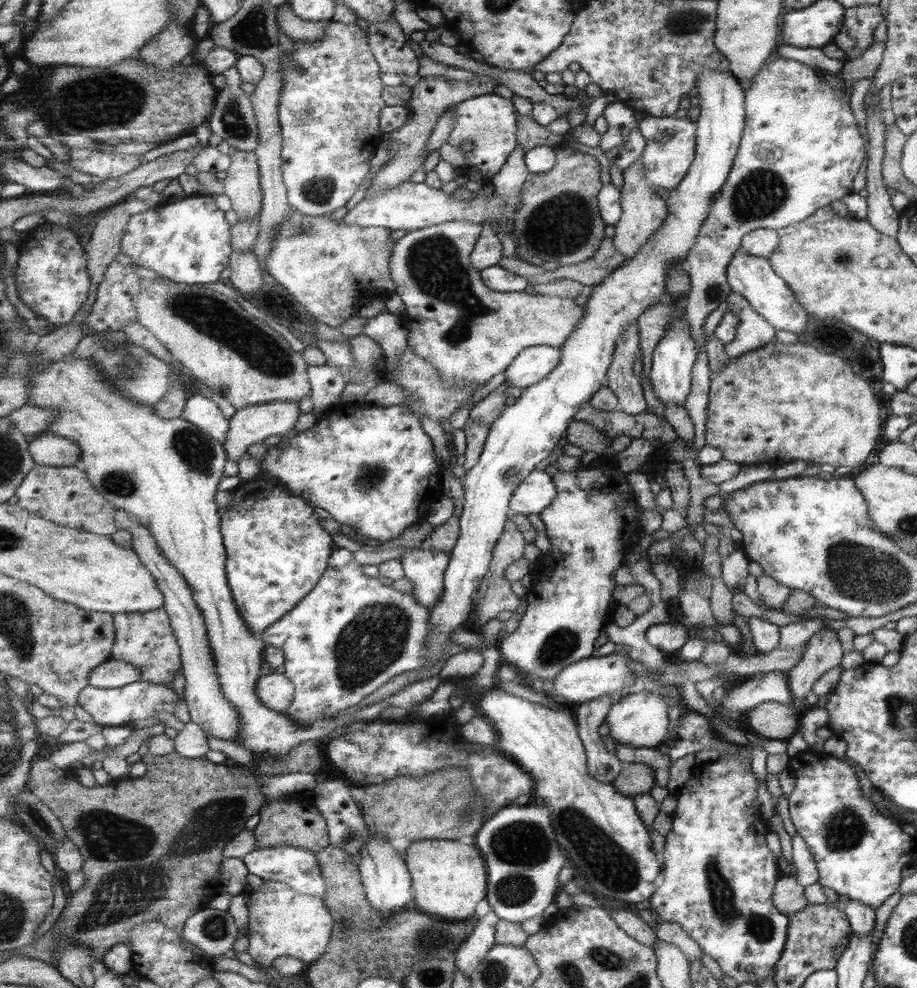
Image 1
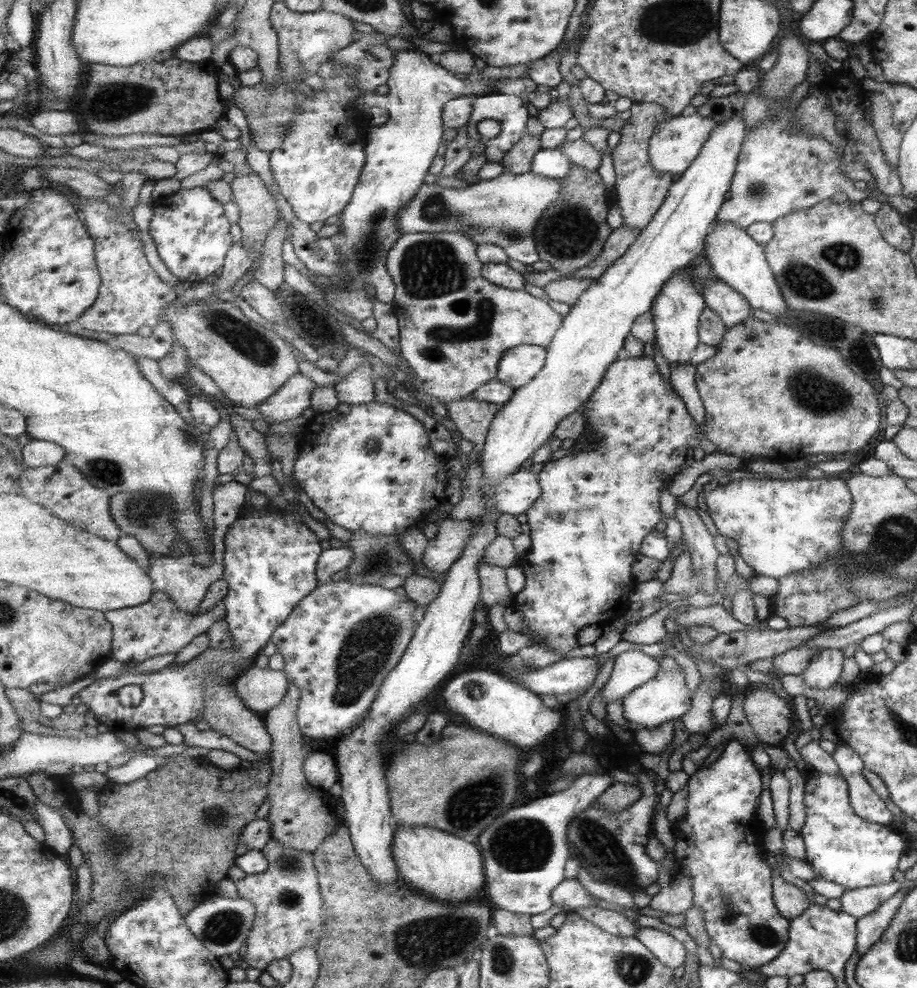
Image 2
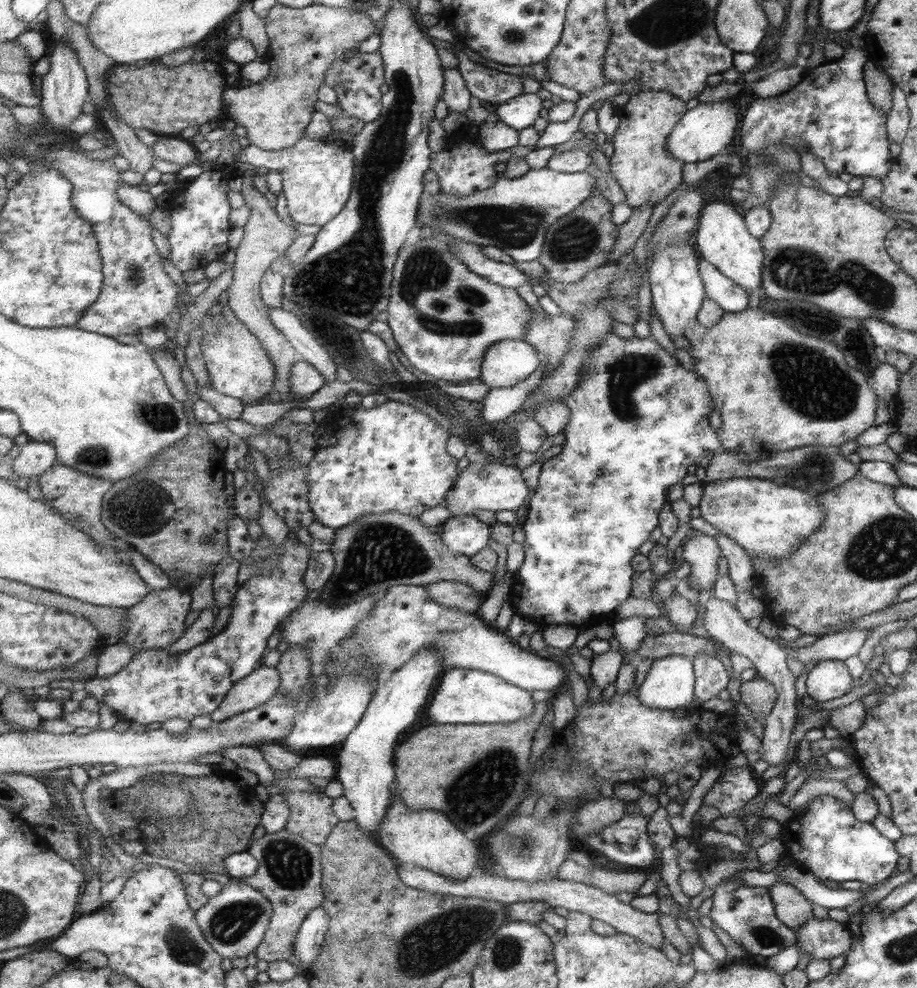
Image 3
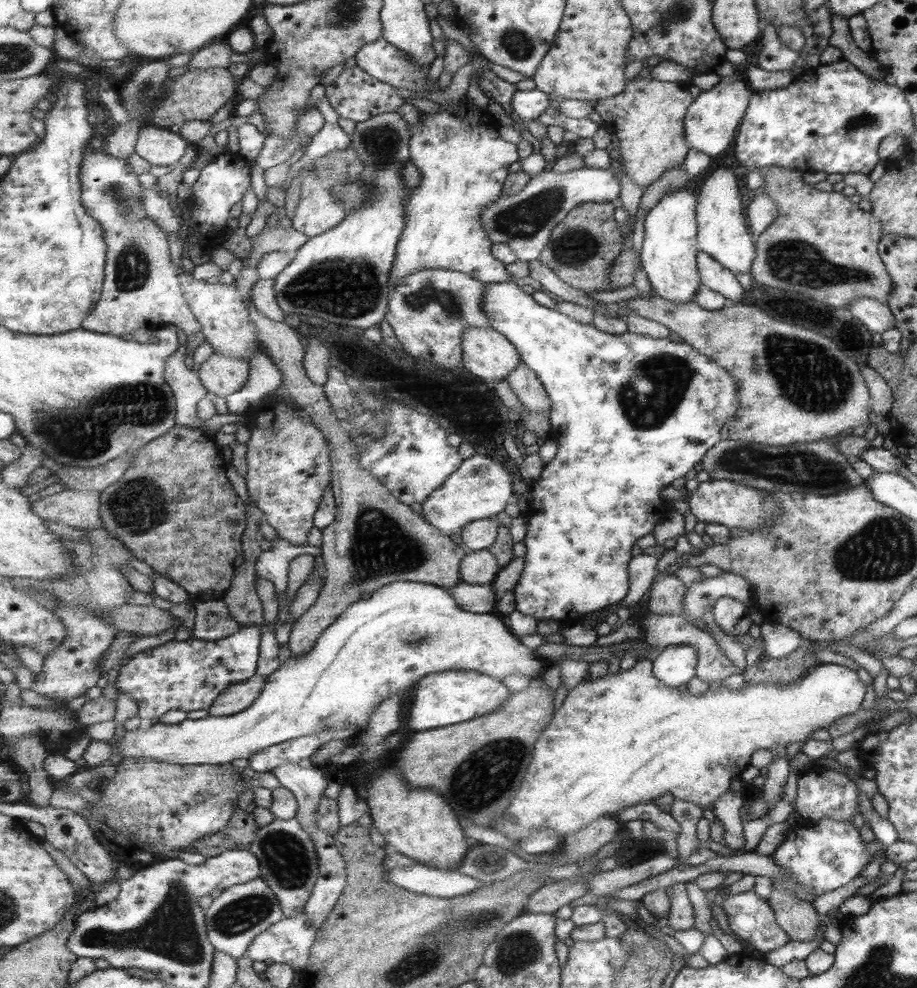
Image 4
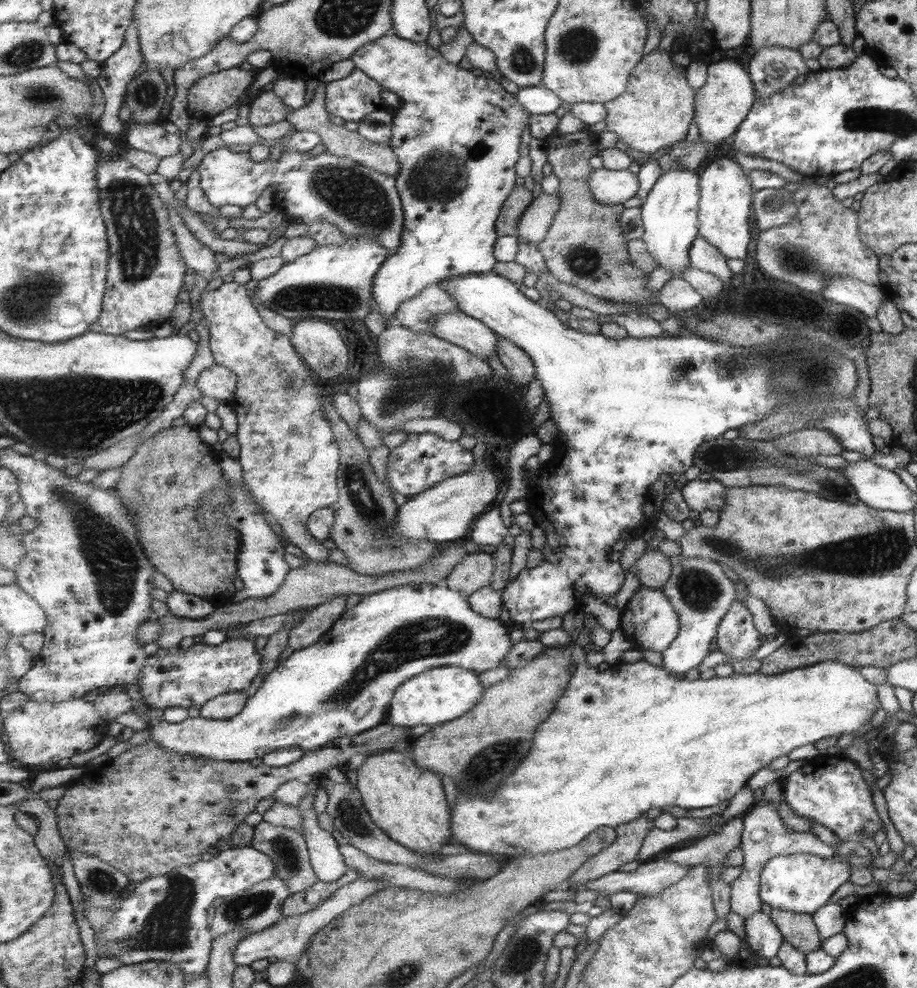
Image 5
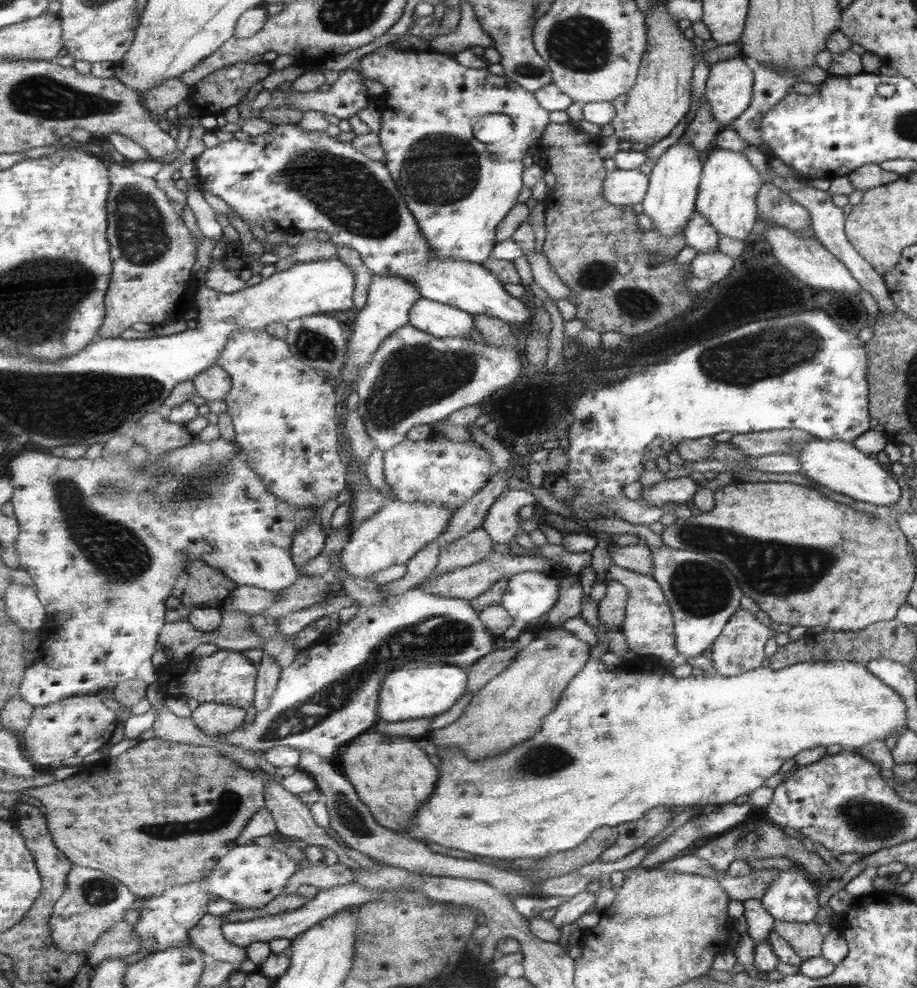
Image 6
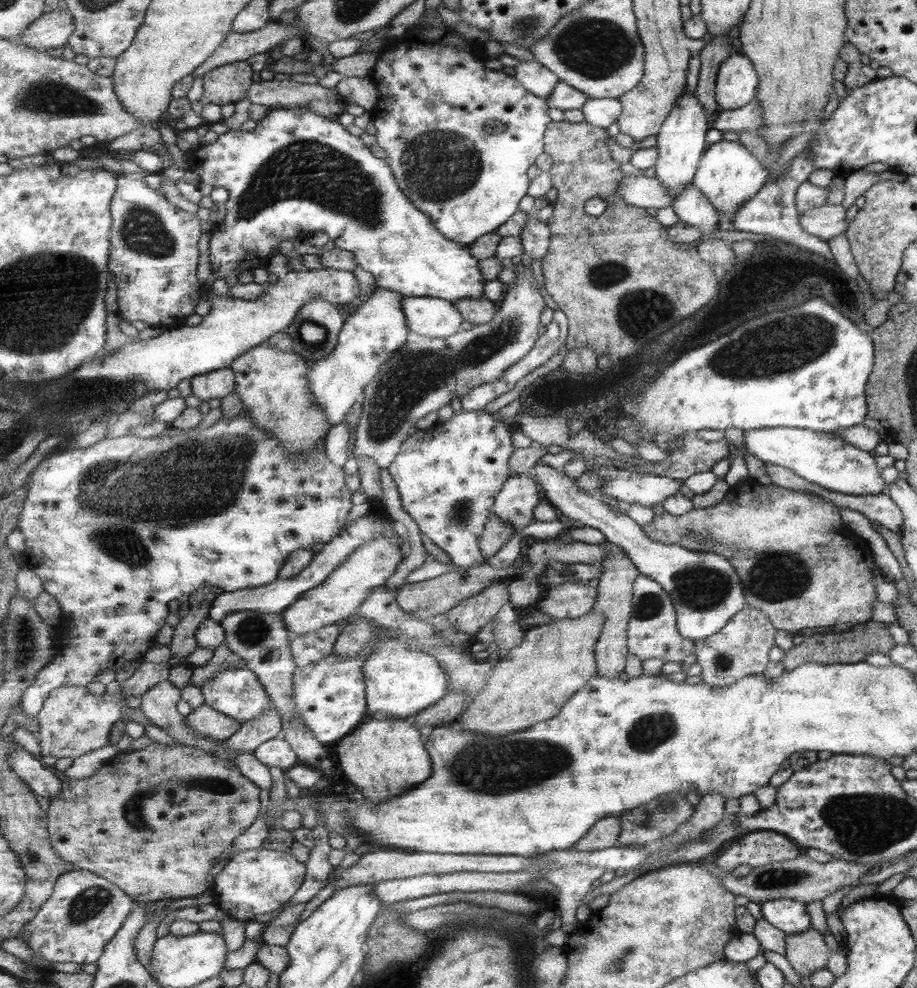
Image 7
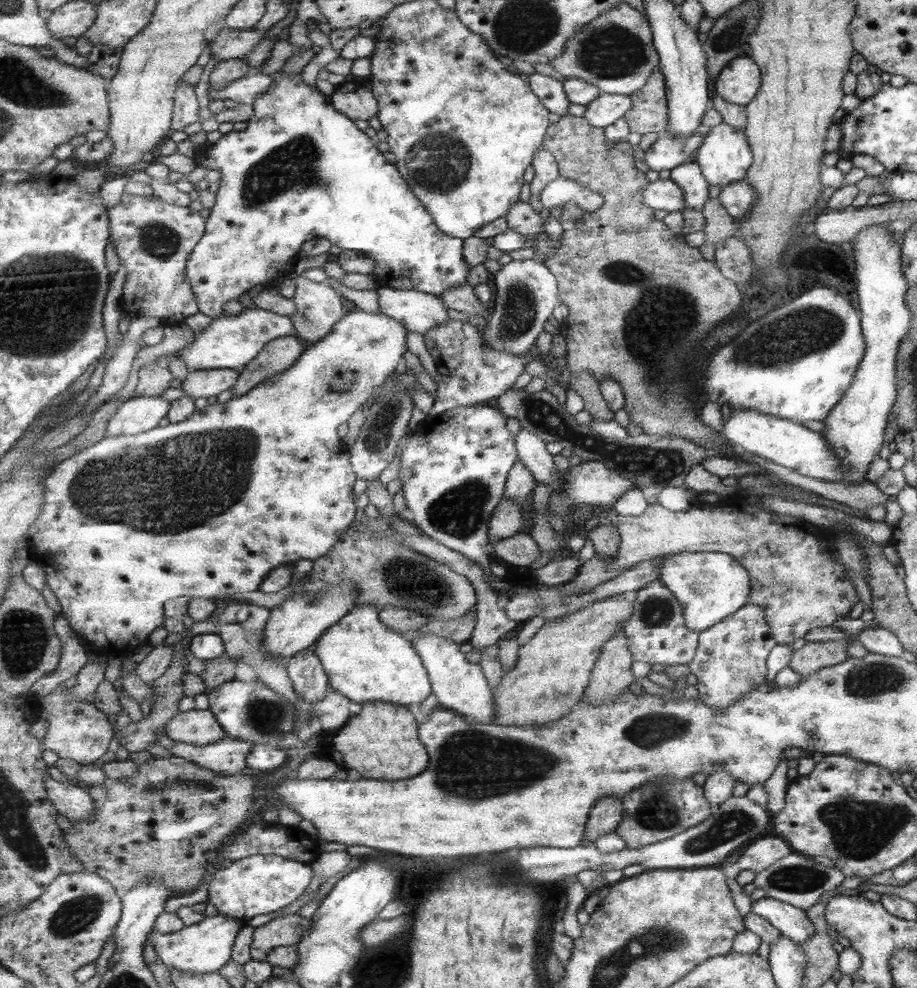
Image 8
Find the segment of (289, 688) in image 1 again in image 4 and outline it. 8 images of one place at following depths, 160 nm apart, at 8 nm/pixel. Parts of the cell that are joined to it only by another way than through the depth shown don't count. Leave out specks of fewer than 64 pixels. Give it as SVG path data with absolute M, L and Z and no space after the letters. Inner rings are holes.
M259 674L241 684L235 684L223 691L207 711L211 716L233 716L247 710L259 698L268 676Z

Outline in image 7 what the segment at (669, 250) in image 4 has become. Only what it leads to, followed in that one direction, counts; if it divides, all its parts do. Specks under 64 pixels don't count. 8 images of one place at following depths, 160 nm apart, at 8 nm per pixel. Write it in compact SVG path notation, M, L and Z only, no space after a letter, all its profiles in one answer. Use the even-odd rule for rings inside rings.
M685 89L676 100L676 107L673 107L668 119L659 131L657 146L660 150L660 157L653 170L653 175L662 180L662 183L670 190L674 200L685 186L693 183L701 159L707 150L705 136L709 125L709 120L706 119L706 108L701 104L696 92L694 91L694 95L692 95Z

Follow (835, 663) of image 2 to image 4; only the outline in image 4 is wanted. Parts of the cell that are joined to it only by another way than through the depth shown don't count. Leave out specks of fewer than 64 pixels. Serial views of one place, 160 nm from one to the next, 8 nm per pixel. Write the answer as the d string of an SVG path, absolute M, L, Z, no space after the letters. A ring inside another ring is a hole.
M641 658L638 662L627 670L618 670L616 673L603 674L596 679L585 679L581 684L567 692L562 706L556 710L551 724L545 728L536 744L535 760L529 766L529 776L525 778L525 786L521 792L517 792L513 804L509 808L499 813L495 820L491 820L489 827L498 833L503 833L505 837L513 841L525 841L527 837L533 835L533 829L551 829L557 831L557 835L565 838L573 833L577 833L593 822L603 819L603 817L617 818L622 810L637 806L642 802L651 802L663 794L672 794L677 800L686 800L701 808L710 808L711 805L724 792L728 791L729 784L735 776L740 776L741 772L749 766L751 754L755 750L770 750L778 744L785 746L791 742L799 742L810 738L811 732L817 728L826 729L830 724L836 722L842 716L856 714L861 709L861 700L865 694L865 687L853 670L847 669L837 664L820 664L809 670L807 674L785 686L775 683L759 683L754 685L742 684L741 688L735 690L719 685L717 690L708 688L702 695L693 695L688 689L666 685L654 671L653 658Z

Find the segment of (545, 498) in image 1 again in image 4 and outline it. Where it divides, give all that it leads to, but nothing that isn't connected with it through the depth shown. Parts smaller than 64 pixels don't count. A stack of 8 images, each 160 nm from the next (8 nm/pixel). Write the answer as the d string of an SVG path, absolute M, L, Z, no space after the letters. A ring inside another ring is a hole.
M475 454L464 460L444 486L432 492L429 499L422 504L422 516L445 536L461 535L464 526L476 520L491 519L503 512L514 501L513 476L509 470L495 458Z

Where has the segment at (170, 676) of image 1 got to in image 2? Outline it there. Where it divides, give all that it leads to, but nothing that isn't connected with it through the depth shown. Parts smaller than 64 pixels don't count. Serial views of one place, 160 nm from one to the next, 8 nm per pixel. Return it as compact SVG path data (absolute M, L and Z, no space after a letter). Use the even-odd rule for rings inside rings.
M155 590L145 604L119 610L104 611L105 617L113 625L112 658L124 663L137 663L161 655L170 655L183 650L200 634L205 634L215 622L226 620L227 607L224 601L216 604L207 614L193 616L180 609L169 593Z

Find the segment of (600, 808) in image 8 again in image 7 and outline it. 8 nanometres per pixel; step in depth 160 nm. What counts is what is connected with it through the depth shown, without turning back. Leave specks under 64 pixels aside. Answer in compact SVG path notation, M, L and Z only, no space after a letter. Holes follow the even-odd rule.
M605 818L595 824L575 847L573 852L597 852L607 848L615 847L619 844L622 832L621 818Z

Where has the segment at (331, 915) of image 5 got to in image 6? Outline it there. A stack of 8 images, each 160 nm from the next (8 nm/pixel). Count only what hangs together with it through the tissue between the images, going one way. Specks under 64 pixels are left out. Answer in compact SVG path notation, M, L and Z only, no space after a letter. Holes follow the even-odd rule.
M207 913L203 918L189 930L189 938L192 944L204 950L207 955L220 962L231 962L239 971L241 962L249 960L246 947L229 942L223 934L223 923L218 916Z

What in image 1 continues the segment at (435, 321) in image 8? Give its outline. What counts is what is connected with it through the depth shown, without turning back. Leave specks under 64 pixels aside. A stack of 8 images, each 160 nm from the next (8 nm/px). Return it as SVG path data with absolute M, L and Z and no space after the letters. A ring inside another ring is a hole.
M533 346L521 352L506 371L506 381L513 387L527 387L541 383L561 364L561 348Z

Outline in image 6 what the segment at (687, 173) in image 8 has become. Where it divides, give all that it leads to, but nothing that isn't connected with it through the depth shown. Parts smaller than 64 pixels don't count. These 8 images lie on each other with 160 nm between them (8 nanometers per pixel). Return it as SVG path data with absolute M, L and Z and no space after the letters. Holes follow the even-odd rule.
M697 208L684 228L688 246L693 247L697 254L717 249L718 232L709 224L704 214Z

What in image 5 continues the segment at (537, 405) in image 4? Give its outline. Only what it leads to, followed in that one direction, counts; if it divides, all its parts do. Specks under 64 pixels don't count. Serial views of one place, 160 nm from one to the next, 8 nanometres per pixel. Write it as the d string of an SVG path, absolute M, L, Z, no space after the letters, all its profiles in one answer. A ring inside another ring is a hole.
M499 336L499 351L500 362L508 369L509 378L515 384L528 386L531 380L535 380L536 367L534 366L531 356L523 350L509 342L507 338Z

